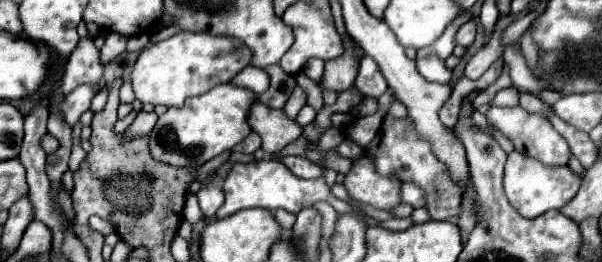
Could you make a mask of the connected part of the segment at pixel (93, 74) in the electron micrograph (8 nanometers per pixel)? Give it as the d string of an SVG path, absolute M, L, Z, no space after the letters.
M86 35L76 45L76 51L72 51L66 71L62 77L62 91L70 93L74 87L84 83L96 83L98 87L104 87L104 71L98 59L100 51L94 45L94 37Z

